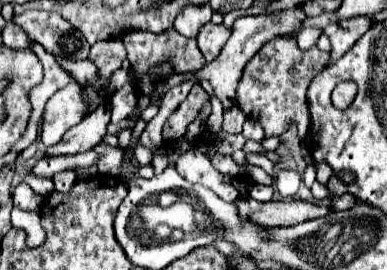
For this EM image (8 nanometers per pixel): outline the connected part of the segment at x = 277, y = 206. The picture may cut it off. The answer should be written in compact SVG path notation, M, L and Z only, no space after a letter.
M242 197L236 201L242 219L250 219L262 227L282 227L296 225L316 217L326 217L332 213L332 207L318 205L312 201L298 199L272 199L268 203L260 203L252 197Z

